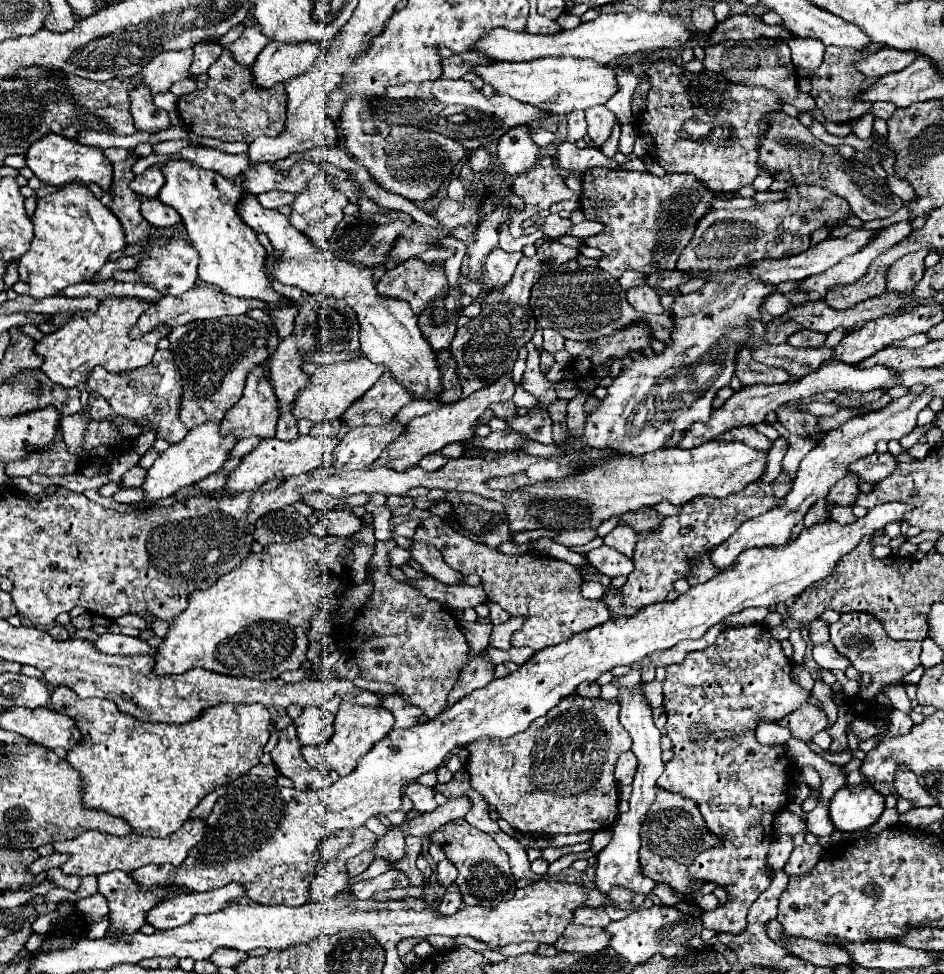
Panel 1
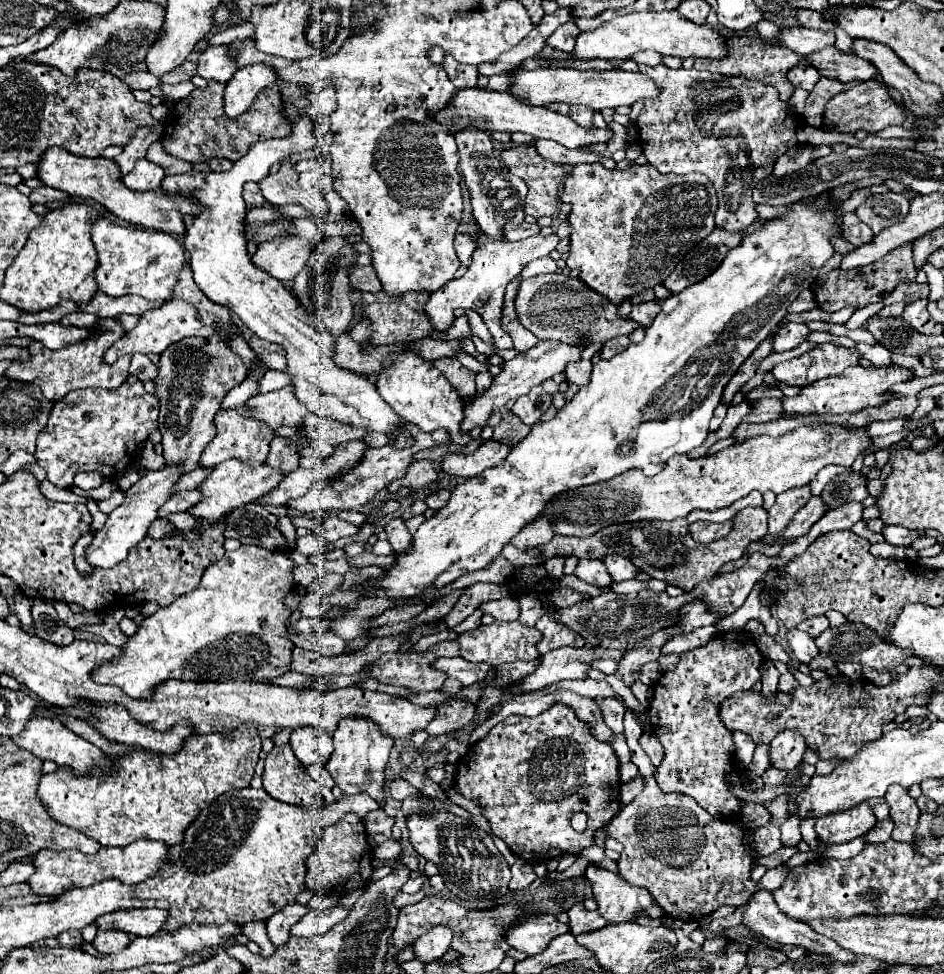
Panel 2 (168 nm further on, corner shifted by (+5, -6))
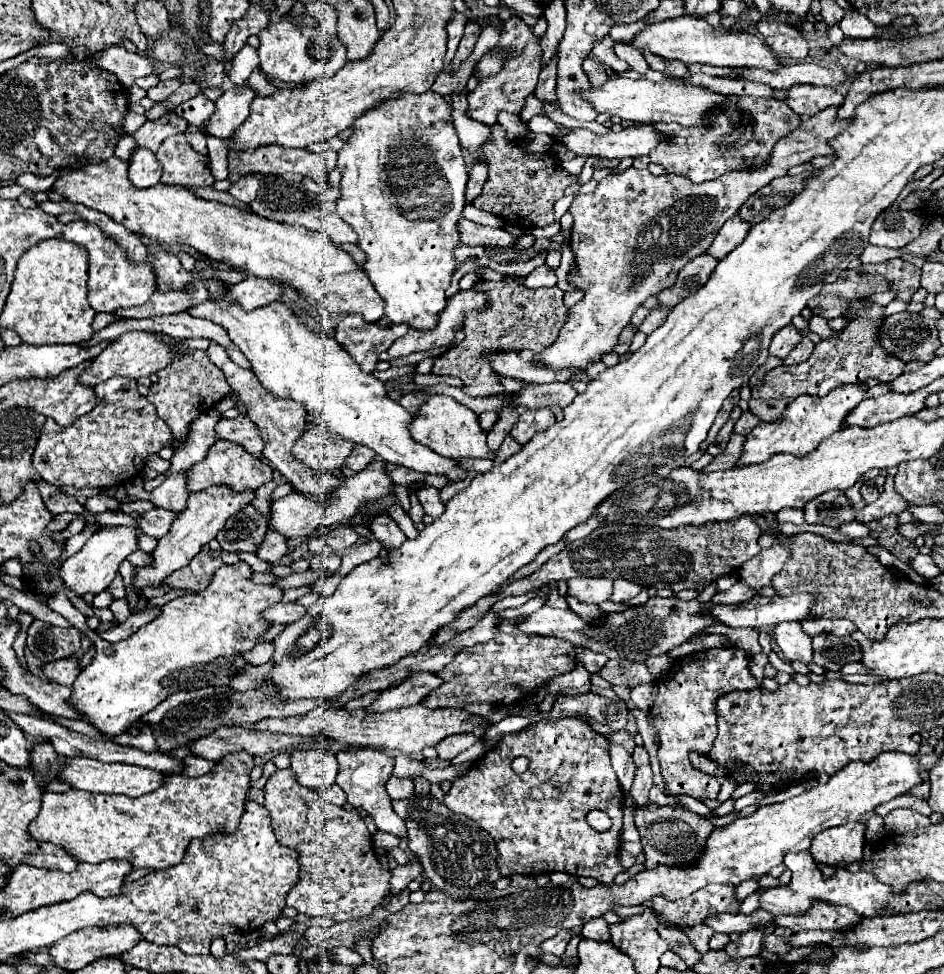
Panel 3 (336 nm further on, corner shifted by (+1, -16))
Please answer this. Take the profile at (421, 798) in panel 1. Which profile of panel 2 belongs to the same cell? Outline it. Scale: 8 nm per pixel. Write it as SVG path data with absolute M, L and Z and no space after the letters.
M394 778L390 782L390 794L394 800L404 800L406 796L410 796L412 792L416 792L404 778Z

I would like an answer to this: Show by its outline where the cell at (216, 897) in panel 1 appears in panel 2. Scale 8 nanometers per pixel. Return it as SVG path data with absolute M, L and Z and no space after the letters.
M140 908L140 910L122 910L114 914L104 914L96 918L94 924L100 930L122 930L134 936L152 936L166 922L166 910L158 908Z

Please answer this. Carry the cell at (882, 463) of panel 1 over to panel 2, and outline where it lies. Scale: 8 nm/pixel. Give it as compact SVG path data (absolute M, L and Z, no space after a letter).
M860 472L838 474L824 486L820 498L822 502L826 502L828 508L838 508L850 500L862 502L864 498L868 498L868 490L864 484L866 478Z

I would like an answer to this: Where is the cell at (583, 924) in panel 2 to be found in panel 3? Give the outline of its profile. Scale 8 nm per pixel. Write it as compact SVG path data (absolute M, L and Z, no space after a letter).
M592 918L582 926L582 936L590 940L610 940L608 922L604 922L602 918Z

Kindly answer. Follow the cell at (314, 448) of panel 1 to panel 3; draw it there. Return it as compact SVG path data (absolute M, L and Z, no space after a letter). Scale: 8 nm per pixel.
M226 484L210 486L210 488L202 490L202 492L190 494L188 506L178 516L178 520L172 524L172 530L158 540L158 546L152 552L154 564L150 568L144 568L144 570L136 568L136 580L134 580L136 590L142 590L144 586L160 586L166 576L170 576L178 568L184 568L190 562L190 558L194 558L200 552L200 548L204 544L208 544L212 538L216 538L216 534L222 530L222 526L226 524L226 520L232 518L242 508L246 508L254 500L254 496L256 496L254 490L234 492Z

